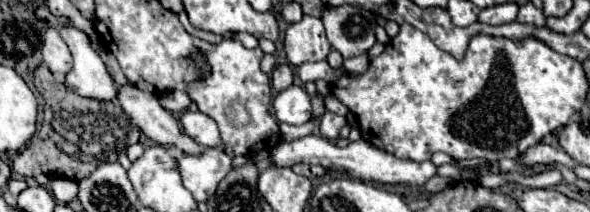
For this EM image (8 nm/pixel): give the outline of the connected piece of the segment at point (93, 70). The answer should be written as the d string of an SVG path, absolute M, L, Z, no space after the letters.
M71 24L61 26L59 34L73 54L73 68L65 76L67 88L71 88L79 96L95 100L117 98L117 86L105 70L99 54L93 50L89 36Z

